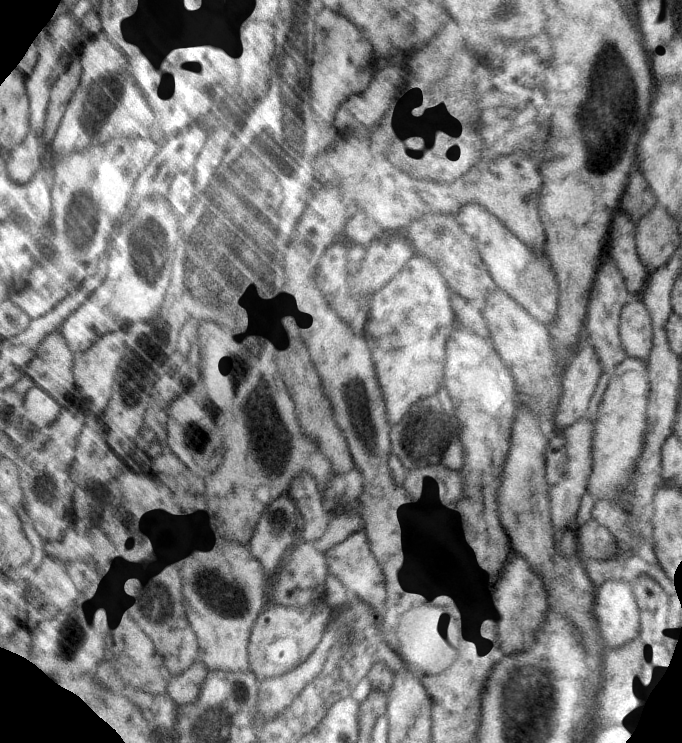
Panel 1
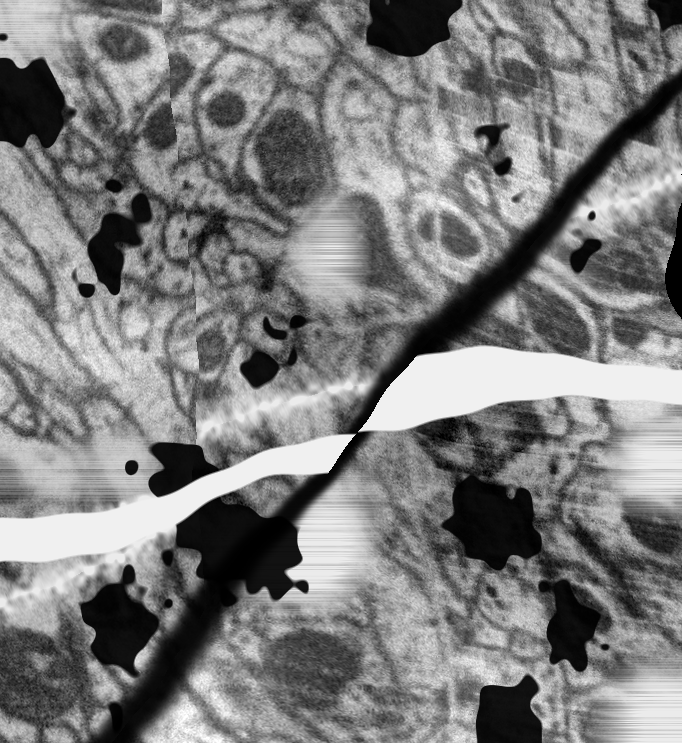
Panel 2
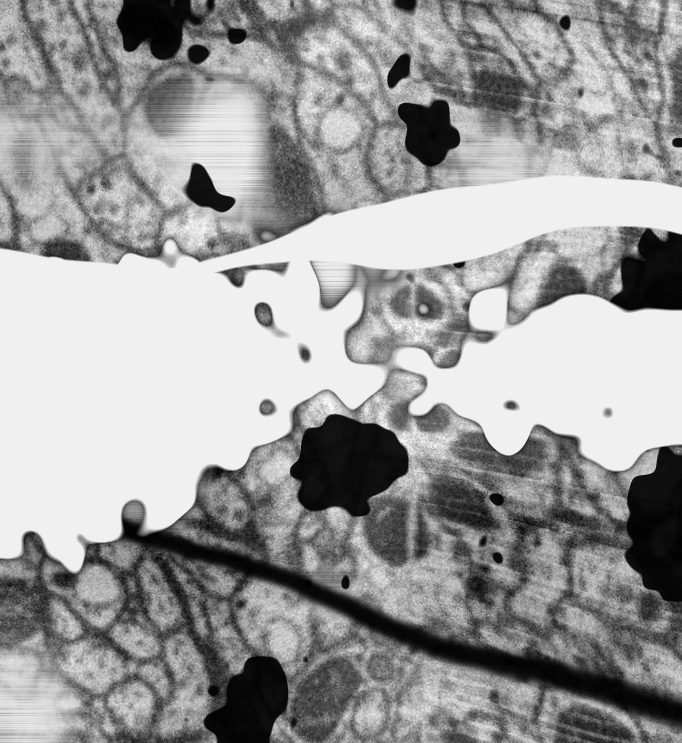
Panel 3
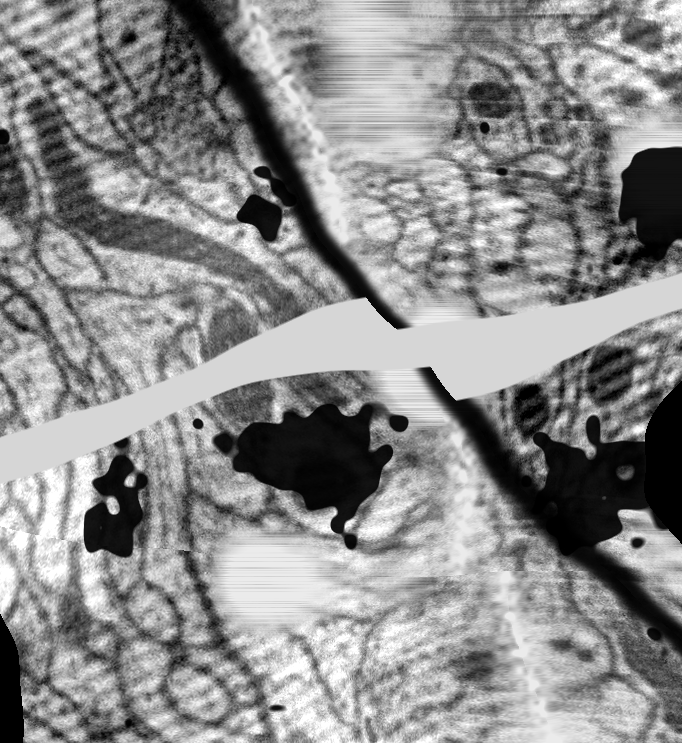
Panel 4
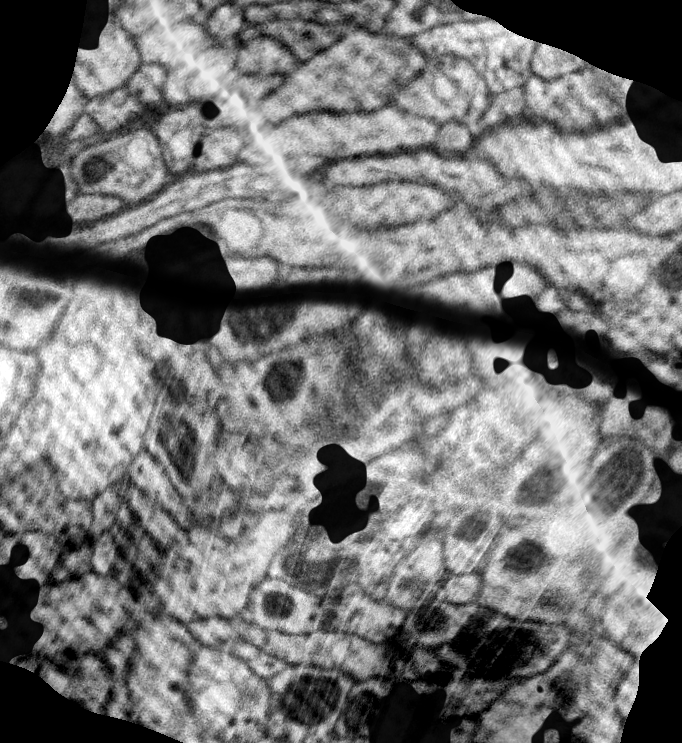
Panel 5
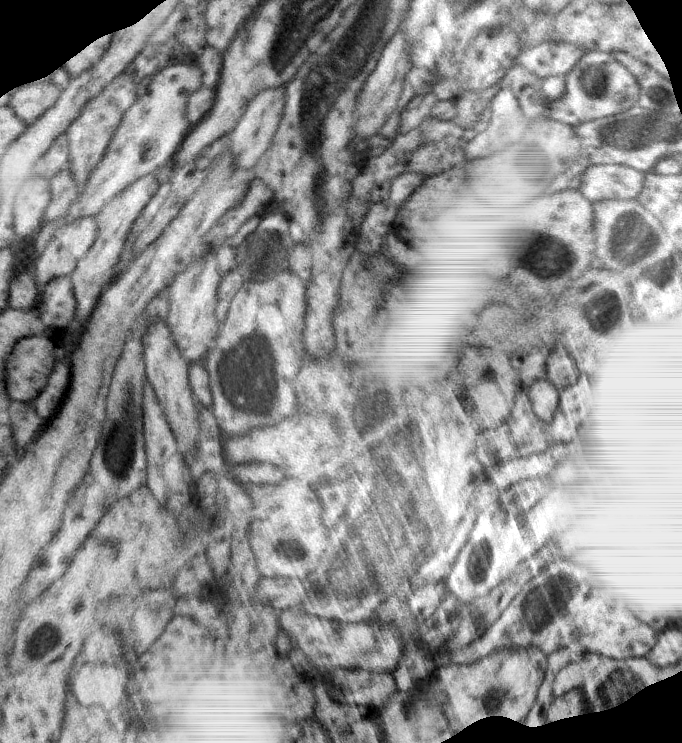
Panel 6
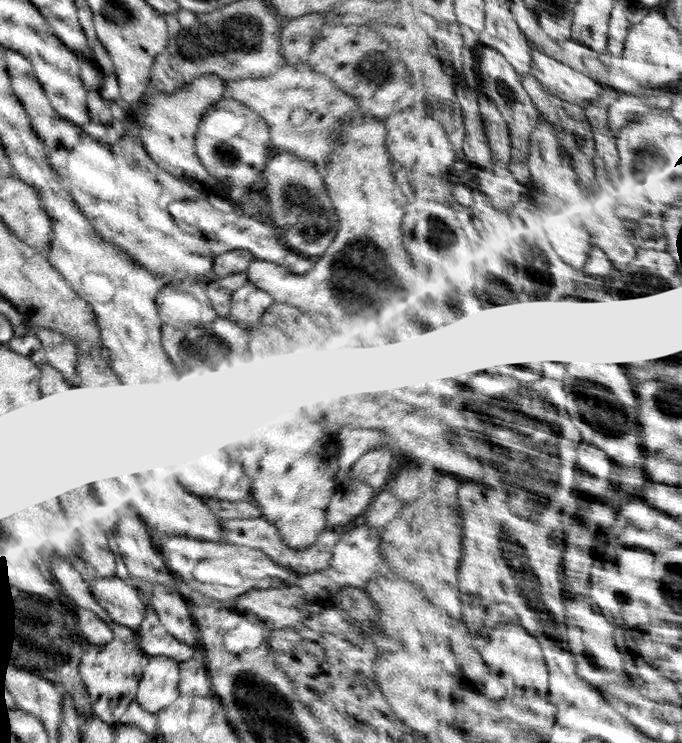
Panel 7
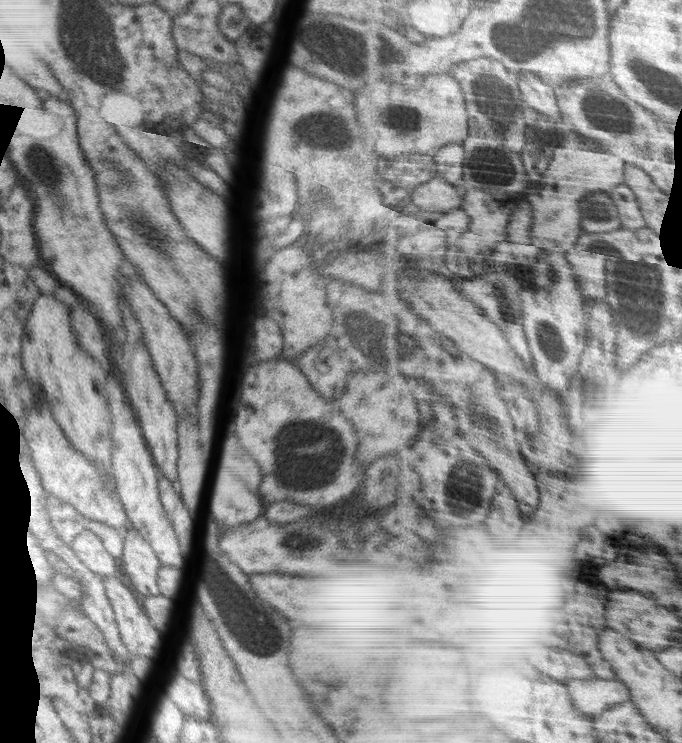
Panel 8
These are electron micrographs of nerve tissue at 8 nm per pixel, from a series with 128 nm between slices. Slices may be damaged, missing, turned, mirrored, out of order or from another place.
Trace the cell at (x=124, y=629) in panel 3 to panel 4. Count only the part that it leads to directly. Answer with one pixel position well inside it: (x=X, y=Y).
(x=237, y=680)

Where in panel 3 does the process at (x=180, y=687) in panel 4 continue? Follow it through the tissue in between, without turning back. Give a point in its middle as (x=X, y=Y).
(x=134, y=705)

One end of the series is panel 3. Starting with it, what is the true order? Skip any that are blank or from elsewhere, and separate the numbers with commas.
3, 2, 7, 1, 4, 6, 8, 5

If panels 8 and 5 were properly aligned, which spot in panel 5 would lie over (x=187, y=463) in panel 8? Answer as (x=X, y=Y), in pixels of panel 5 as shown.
(x=320, y=191)

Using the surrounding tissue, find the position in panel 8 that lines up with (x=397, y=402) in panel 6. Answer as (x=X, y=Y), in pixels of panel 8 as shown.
(x=377, y=322)

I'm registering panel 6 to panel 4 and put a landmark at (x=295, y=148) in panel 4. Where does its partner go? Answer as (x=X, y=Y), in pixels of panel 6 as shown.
(x=532, y=252)

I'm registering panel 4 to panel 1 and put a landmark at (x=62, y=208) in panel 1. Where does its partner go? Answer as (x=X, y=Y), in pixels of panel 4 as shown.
(x=631, y=380)

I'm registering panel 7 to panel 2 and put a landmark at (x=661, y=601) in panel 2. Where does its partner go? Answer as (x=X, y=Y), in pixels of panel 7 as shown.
(x=661, y=651)

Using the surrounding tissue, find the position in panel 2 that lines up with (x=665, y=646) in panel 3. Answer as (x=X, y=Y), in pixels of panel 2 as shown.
(x=668, y=551)

